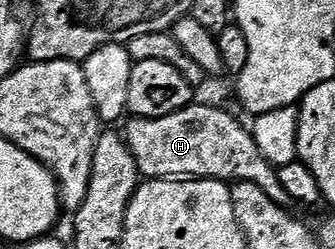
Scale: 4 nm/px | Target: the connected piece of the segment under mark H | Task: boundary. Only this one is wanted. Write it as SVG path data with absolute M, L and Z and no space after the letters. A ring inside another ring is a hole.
M194 103L163 117L130 118L123 136L135 155L138 174L148 180L198 179L254 183L273 203L290 208L292 201L279 182L276 166L264 159L252 132L229 112Z

